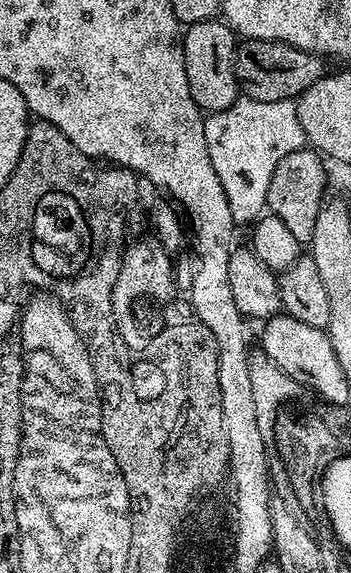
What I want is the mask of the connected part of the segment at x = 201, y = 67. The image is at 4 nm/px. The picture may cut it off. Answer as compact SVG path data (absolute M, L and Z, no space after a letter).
M221 19L195 23L184 30L181 46L187 71L187 87L198 109L206 114L229 109L239 98L234 69L234 57L237 54L238 44L237 34Z

